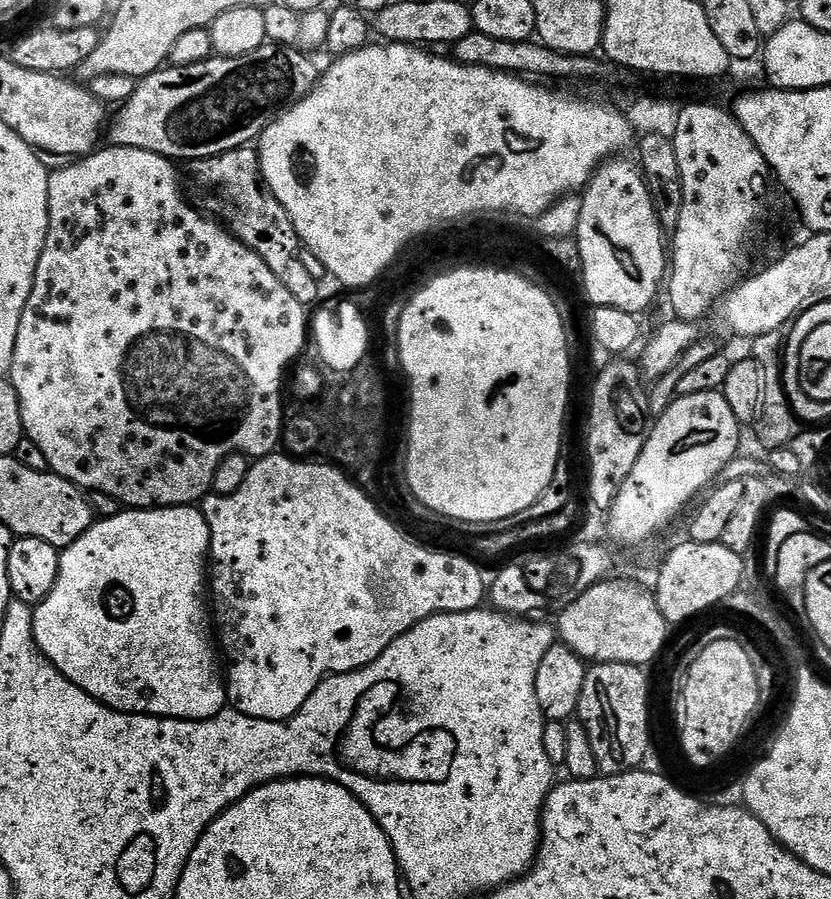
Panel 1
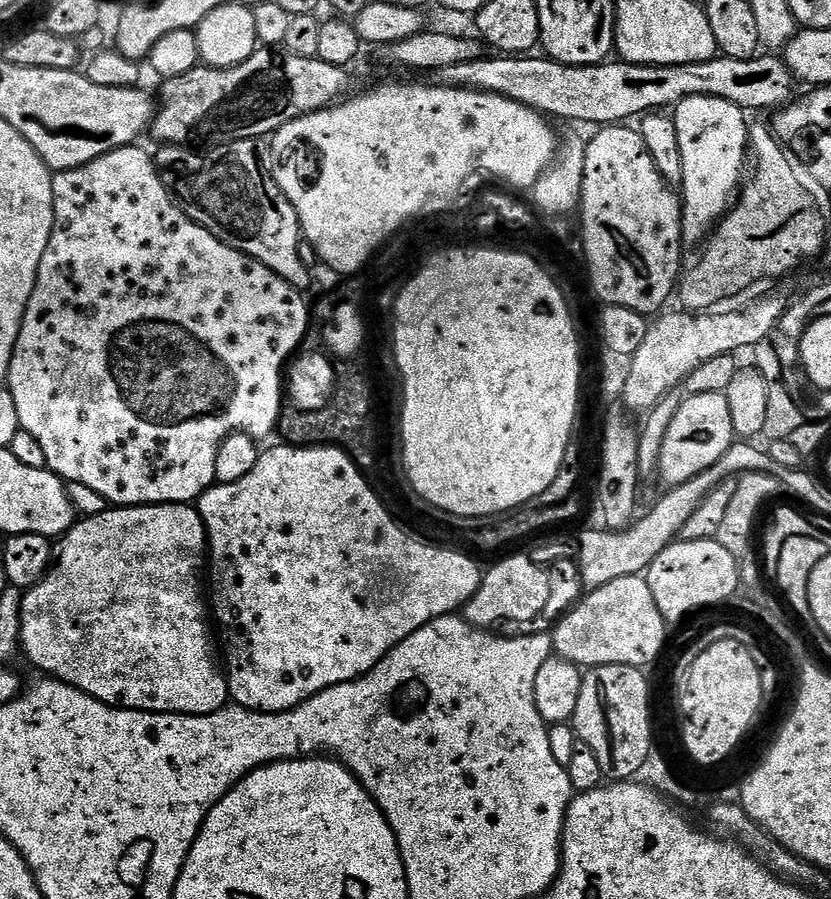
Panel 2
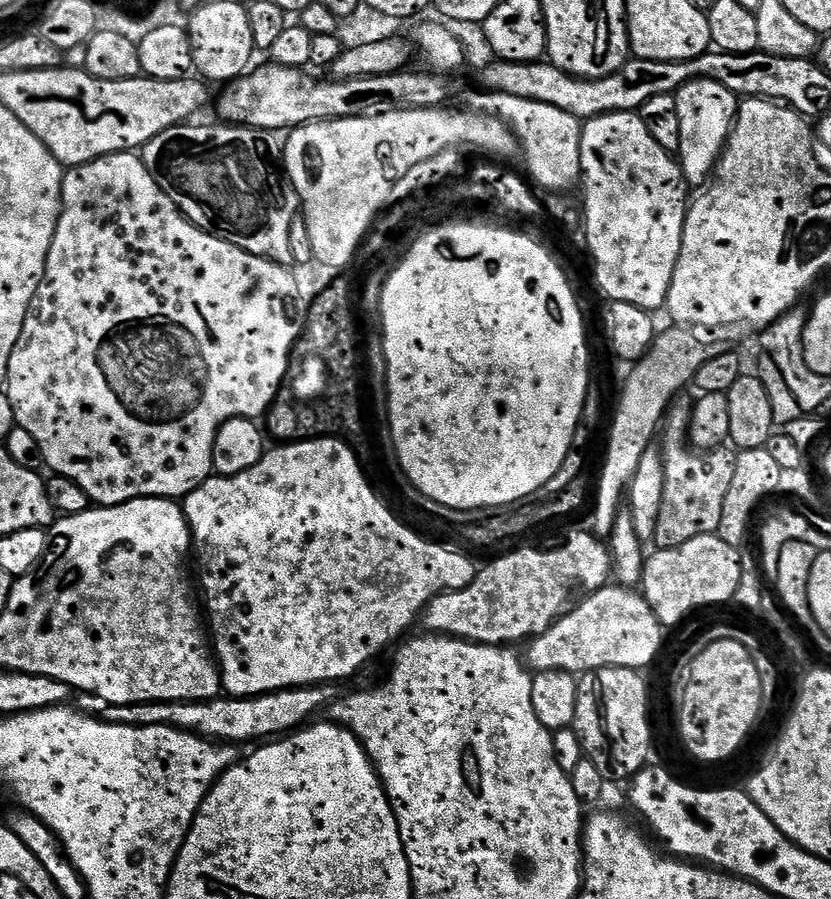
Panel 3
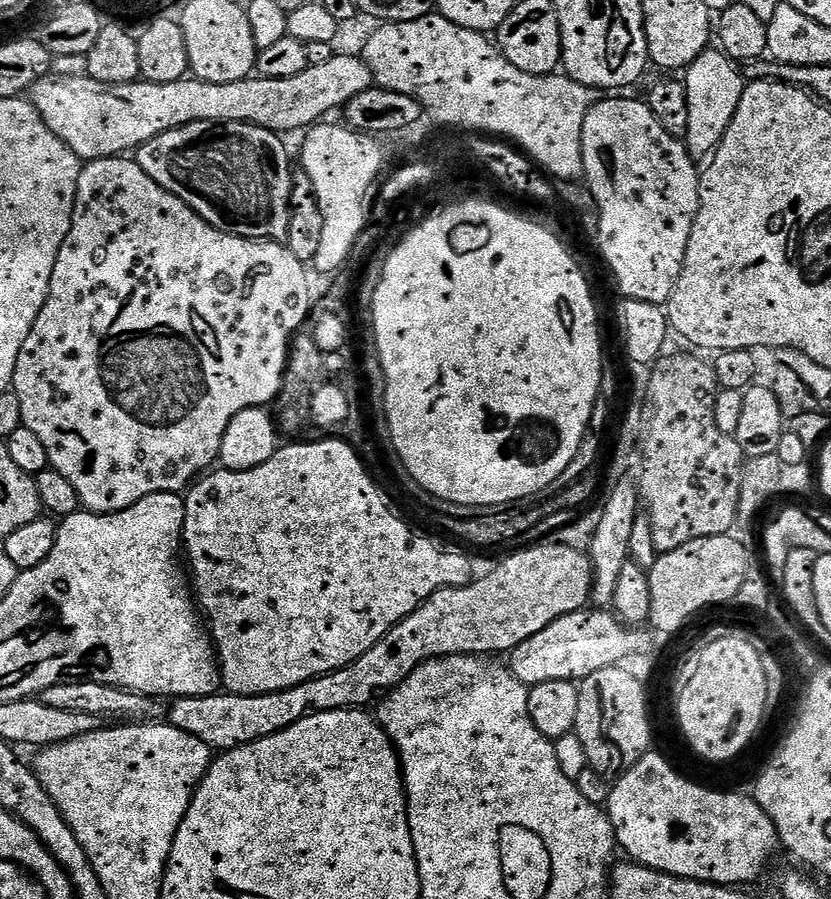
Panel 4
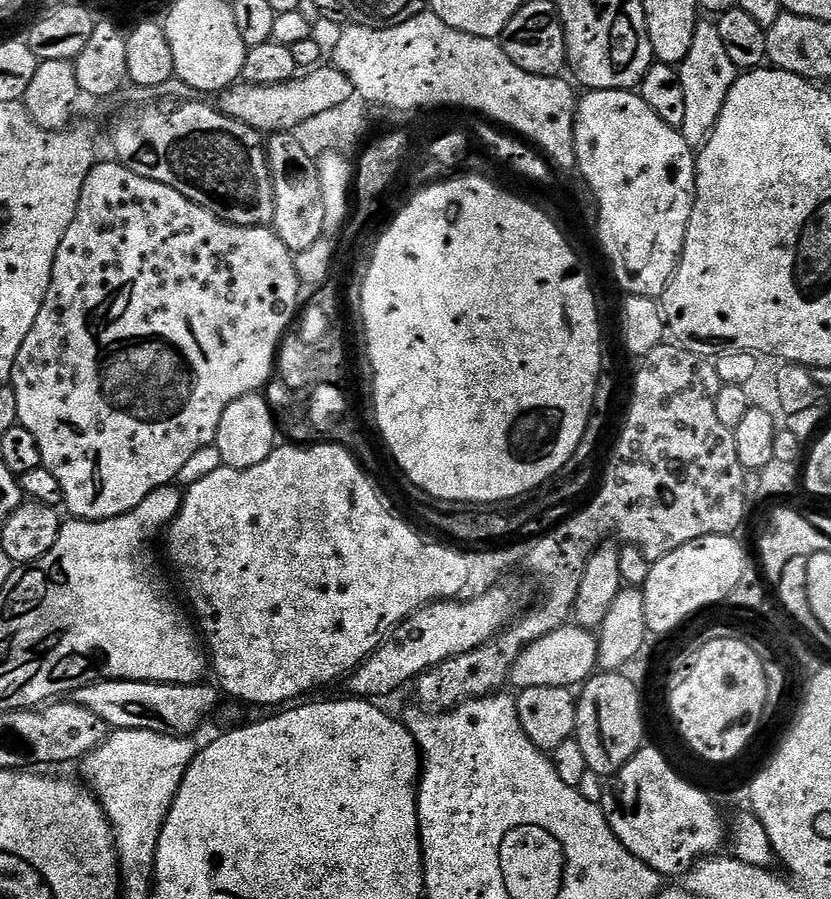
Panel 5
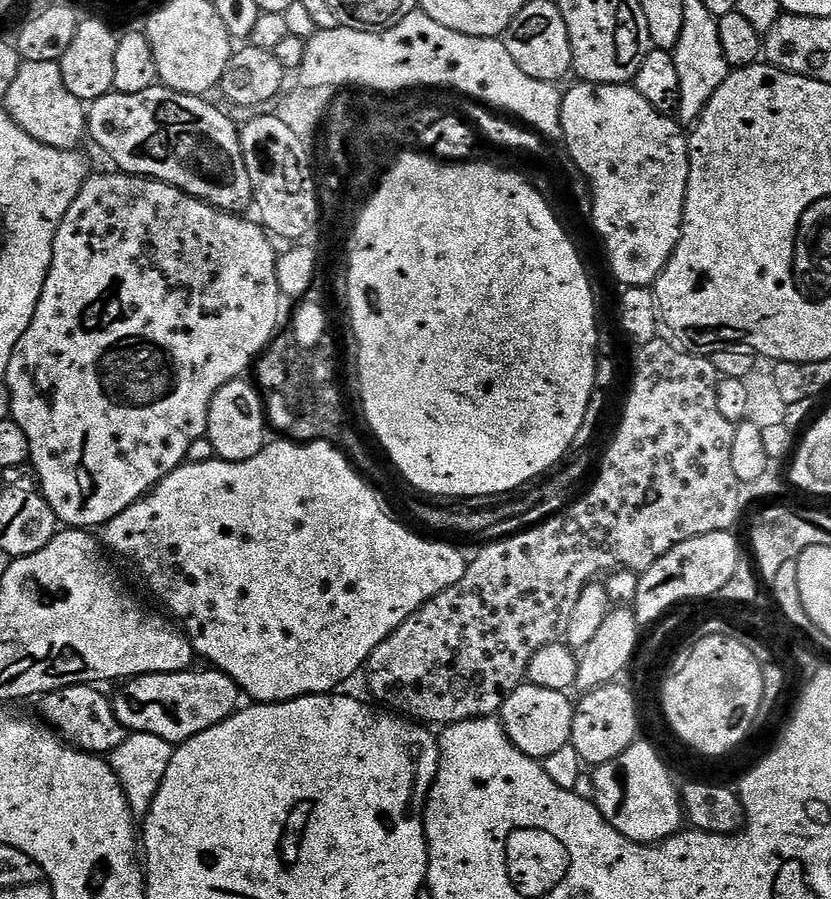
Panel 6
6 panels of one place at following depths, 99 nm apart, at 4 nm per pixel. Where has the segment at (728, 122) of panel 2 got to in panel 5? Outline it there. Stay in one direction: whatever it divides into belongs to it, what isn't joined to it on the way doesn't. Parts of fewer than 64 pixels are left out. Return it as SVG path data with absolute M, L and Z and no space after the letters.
M697 23L690 50L678 65L678 77L686 94L686 118L682 131L689 144L700 146L708 139L737 75L738 66L732 61L730 54L726 54L726 46L715 23Z

